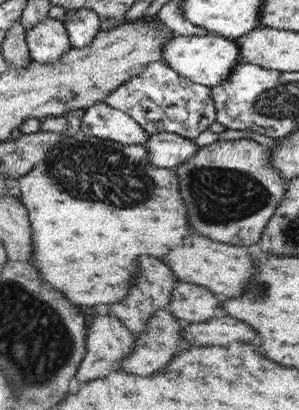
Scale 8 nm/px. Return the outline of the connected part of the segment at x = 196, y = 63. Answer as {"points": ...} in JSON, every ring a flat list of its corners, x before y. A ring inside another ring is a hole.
{"points":[[207,34,203,36,175,35,167,41,166,48,163,49,163,58,170,67,173,67,179,74,191,79,191,82,202,83,203,86,212,87,223,84,223,81,230,80,234,74,235,65,242,58,242,48,235,39,217,34]]}

